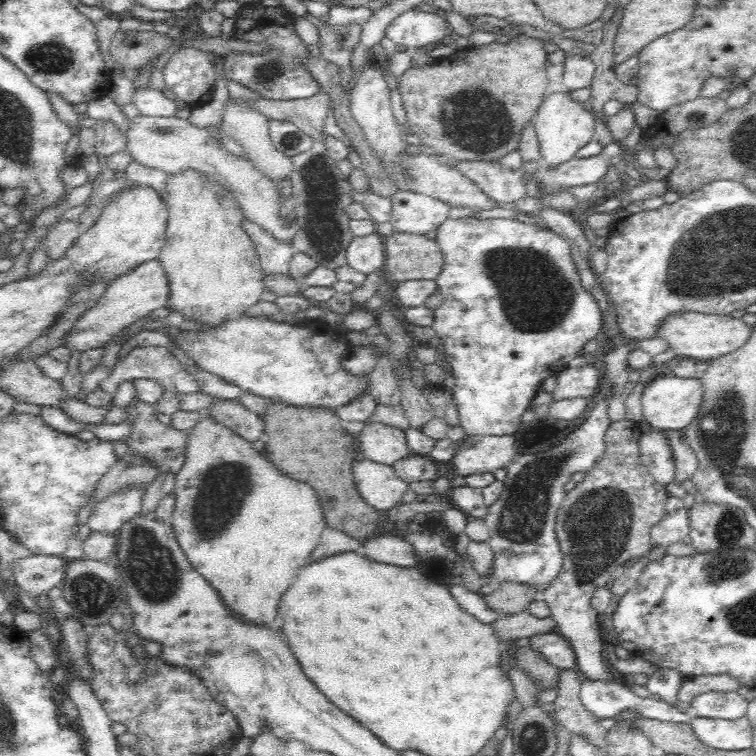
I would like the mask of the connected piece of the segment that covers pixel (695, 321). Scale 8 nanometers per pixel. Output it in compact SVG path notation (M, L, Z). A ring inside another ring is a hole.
M682 312L668 316L656 338L666 340L669 348L676 353L676 358L694 358L694 360L718 359L720 356L731 354L743 348L755 332L755 327L744 323L739 316L724 316L702 312Z

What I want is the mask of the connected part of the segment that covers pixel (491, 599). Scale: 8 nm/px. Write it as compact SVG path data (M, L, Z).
M502 582L496 591L484 597L488 608L502 618L527 610L528 604L534 601L536 592L536 587L517 582Z

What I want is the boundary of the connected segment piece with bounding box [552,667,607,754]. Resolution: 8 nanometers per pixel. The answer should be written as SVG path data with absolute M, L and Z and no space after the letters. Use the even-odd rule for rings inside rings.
M578 667L561 670L559 683L557 684L557 697L552 703L553 710L555 710L557 722L559 722L561 726L564 726L568 732L586 737L590 743L596 745L596 747L600 747L605 754L605 739L603 739L603 736L606 735L607 730L597 724L592 714L590 714L582 704L579 697L582 681L583 676L580 674Z

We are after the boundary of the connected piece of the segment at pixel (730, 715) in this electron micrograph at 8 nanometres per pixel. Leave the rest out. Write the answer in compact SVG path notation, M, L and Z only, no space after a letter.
M736 690L705 692L690 701L691 713L702 718L736 720L747 713L749 700Z

